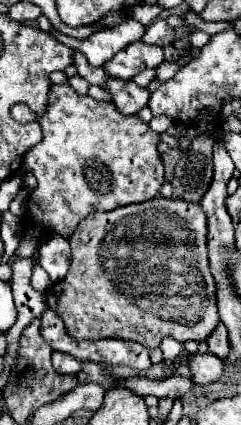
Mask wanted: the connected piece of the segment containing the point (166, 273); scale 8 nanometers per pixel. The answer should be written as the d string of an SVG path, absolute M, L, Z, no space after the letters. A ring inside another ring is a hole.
M153 198L151 202L143 204L129 204L111 212L93 212L89 218L85 218L77 230L69 238L71 250L73 250L73 260L67 276L55 284L51 284L45 290L45 302L47 306L65 322L65 330L71 338L75 340L97 340L97 338L123 338L123 340L133 340L143 344L145 348L157 348L163 338L173 336L179 342L185 340L197 340L203 342L209 338L209 334L221 324L219 310L217 310L217 286L215 278L209 270L209 260L207 260L207 216L199 204L193 202L181 202L181 200L167 200L167 198Z

